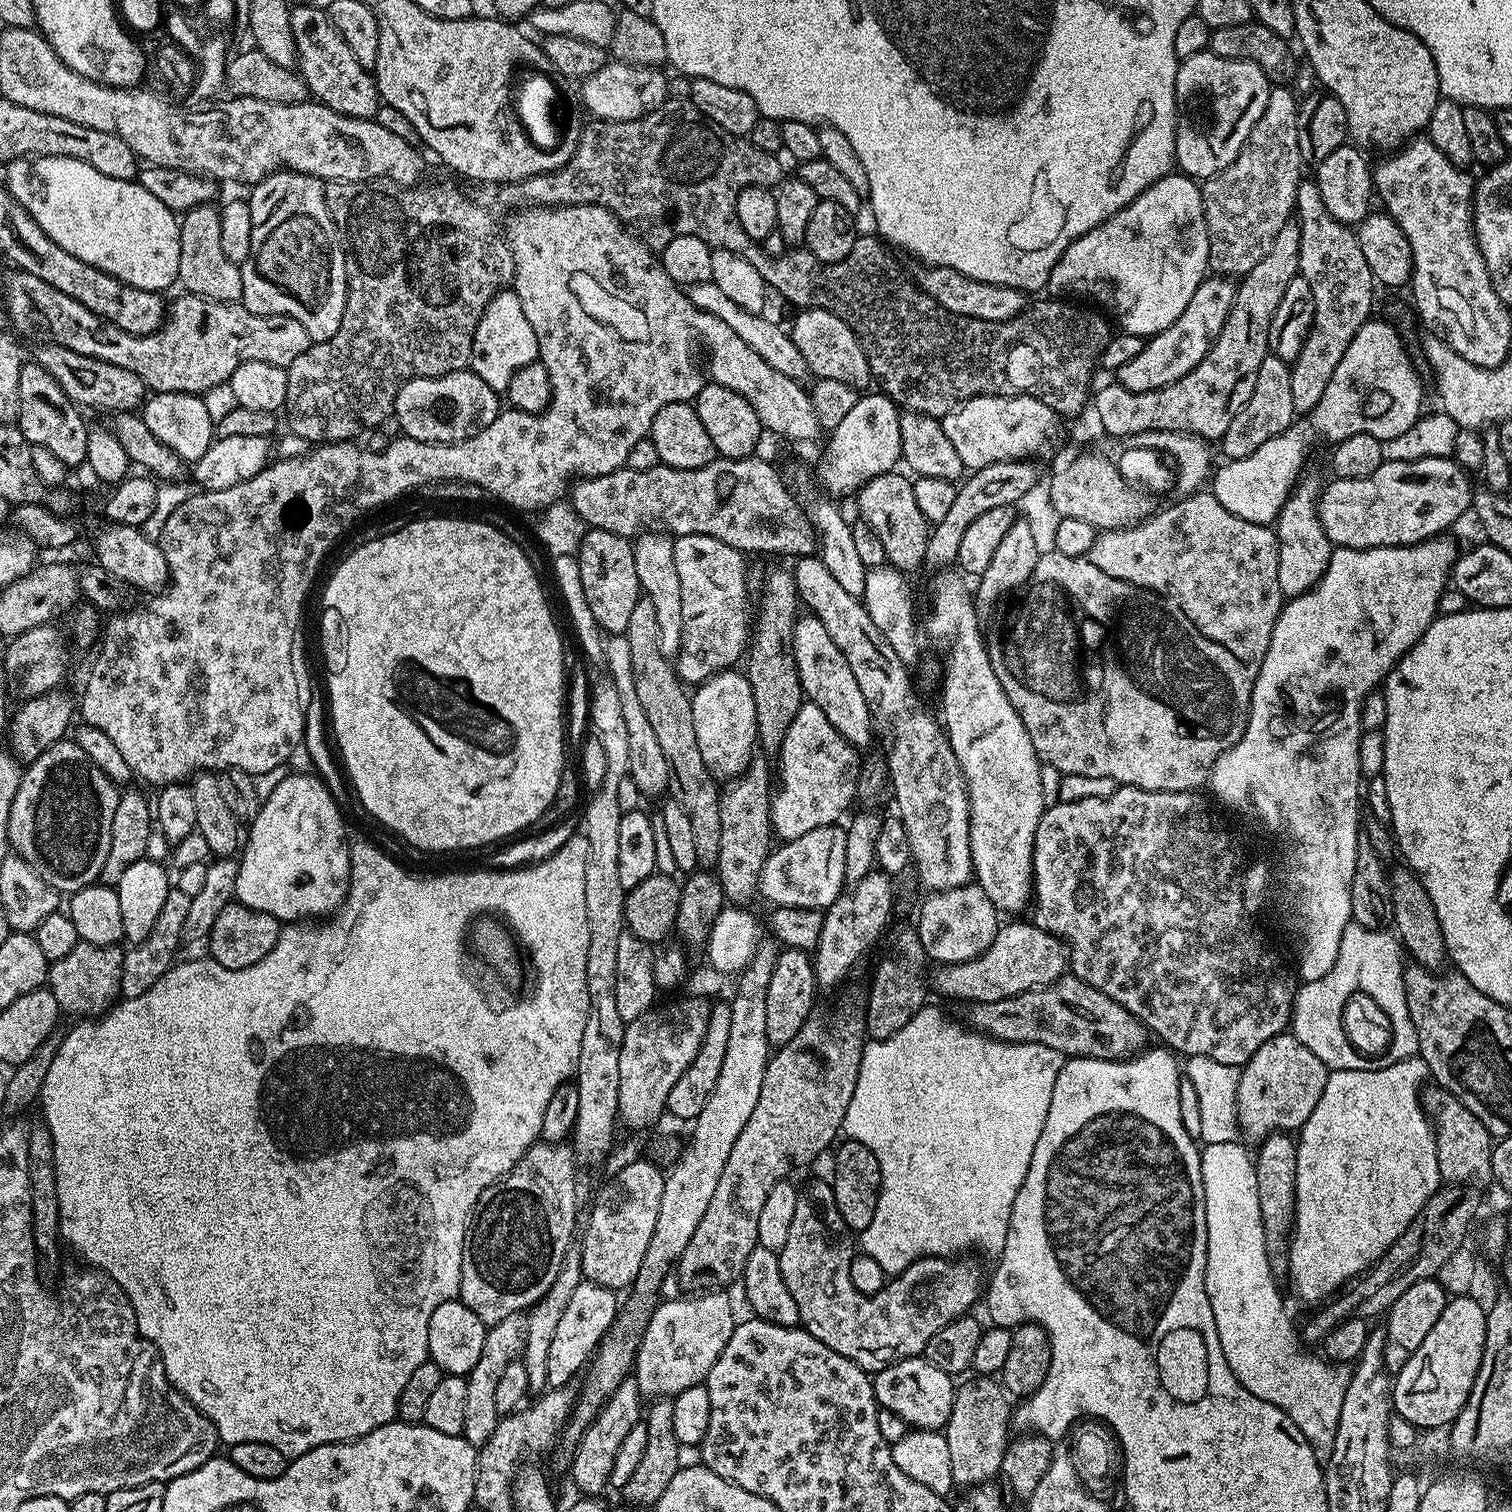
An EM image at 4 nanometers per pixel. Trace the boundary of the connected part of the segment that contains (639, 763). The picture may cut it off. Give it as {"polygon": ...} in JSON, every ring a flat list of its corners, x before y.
{"polygon":[[612,634,606,640,607,661,610,679,618,686,618,698,622,698,622,715,626,722,626,735,630,738,630,766,628,776,638,786,641,797,663,797,668,792,668,763,666,754,662,754,662,746,654,734,654,726,650,726,650,718,646,718,646,710,642,710,642,702,638,702,638,690,634,690,634,665,630,662,630,642,622,634]]}

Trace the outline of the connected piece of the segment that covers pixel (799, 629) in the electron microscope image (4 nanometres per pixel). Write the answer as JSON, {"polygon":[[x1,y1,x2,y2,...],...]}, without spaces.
{"polygon":[[804,614,796,621,794,662,798,666,798,678,805,697,811,704,818,706,818,710,822,710,826,718,830,718,830,726,834,726,834,730,838,730,838,734,842,734,842,738,846,738,846,742,850,742,853,748,871,749,872,728,874,729,872,712,866,698,862,698,862,690,858,690,858,682,854,679,854,673,850,671,842,650,834,646,834,638,830,638,826,626,822,626,822,622,818,622,814,615]]}

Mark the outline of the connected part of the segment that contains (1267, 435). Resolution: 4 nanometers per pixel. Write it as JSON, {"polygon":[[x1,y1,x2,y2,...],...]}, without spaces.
{"polygon":[[1269,354,1262,362,1262,366,1258,366,1258,378,1254,381,1254,394,1250,394,1250,398,1242,406,1242,410,1238,410,1238,414,1234,414,1226,434,1222,438,1225,457,1228,460,1246,458,1250,454,1254,454,1254,450,1258,450,1258,446,1262,446,1262,442,1270,442,1270,438,1293,427,1295,420,1292,419,1297,419,1298,413,1294,408,1293,395,1290,392,1290,378,1289,361,1277,356]]}

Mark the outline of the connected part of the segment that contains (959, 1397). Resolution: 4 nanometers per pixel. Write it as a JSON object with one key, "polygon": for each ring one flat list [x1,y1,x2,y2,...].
{"polygon":[[975,1379,957,1387,954,1410,950,1410,948,1425,942,1429,946,1447,950,1450,952,1483,959,1487,961,1484,964,1490,995,1481,1001,1475,1002,1458,1010,1443,1009,1397,995,1379]]}

